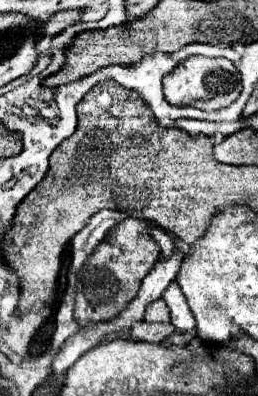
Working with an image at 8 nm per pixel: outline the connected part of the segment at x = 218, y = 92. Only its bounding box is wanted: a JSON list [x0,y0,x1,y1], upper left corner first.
[163,55,241,111]

